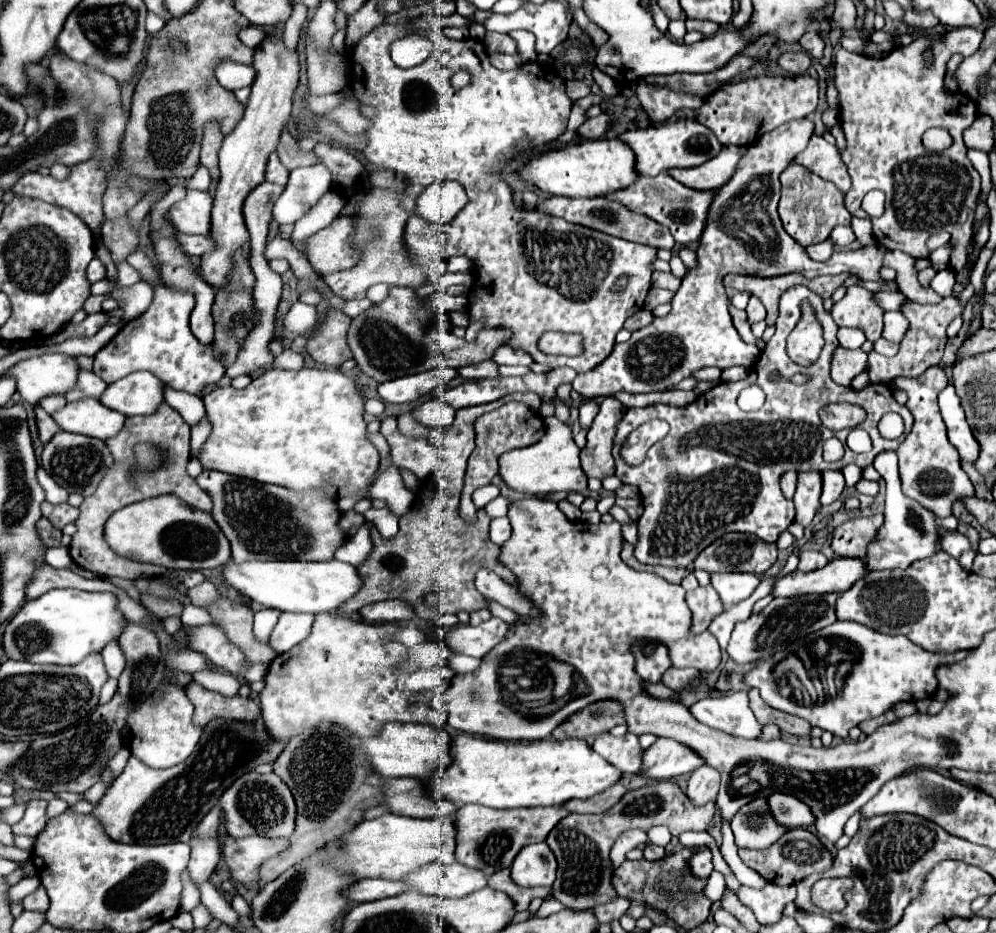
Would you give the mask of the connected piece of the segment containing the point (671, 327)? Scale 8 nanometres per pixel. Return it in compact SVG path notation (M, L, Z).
M808 118L802 120L792 120L776 128L774 132L762 136L756 144L752 144L738 162L738 168L734 170L734 176L714 192L714 204L710 204L706 228L700 236L698 248L696 248L696 268L688 268L688 272L682 278L682 286L678 288L674 300L672 300L672 312L664 318L654 318L648 326L636 330L632 338L624 344L616 344L612 354L594 370L586 374L578 374L576 380L572 382L572 388L582 394L586 400L596 400L596 398L608 398L618 392L656 392L656 390L666 390L672 384L678 384L680 380L688 378L694 370L704 368L704 366L716 366L716 368L730 368L730 366L744 366L750 368L756 364L760 350L754 344L746 344L738 332L734 332L730 312L728 312L728 296L722 286L722 278L728 272L734 274L750 274L750 276L782 276L790 272L798 272L806 278L816 278L824 274L840 274L840 272L850 272L856 274L860 280L874 280L882 282L884 278L880 276L882 268L882 258L884 258L884 248L878 244L846 252L838 250L832 254L830 260L826 262L814 262L808 258L806 250L786 234L782 228L780 216L778 216L778 200L780 200L780 172L788 166L790 158L798 152L802 152L808 146L810 136L814 134L814 124Z

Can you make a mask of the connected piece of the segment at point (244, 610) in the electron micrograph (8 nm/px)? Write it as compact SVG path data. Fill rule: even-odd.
M220 598L216 604L210 606L210 616L226 632L226 636L246 654L246 658L250 662L268 664L270 660L274 660L276 652L270 646L258 644L252 636L254 612L248 606L244 606L244 604L234 606L230 600Z

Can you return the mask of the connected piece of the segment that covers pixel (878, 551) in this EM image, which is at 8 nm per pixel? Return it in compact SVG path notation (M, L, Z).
M884 450L876 456L874 468L882 474L886 480L886 520L882 528L878 530L878 536L868 544L868 554L866 564L870 564L870 570L892 570L892 568L908 568L914 560L926 558L936 554L940 548L936 546L936 528L938 524L948 530L956 530L958 527L958 518L936 518L930 510L920 506L916 500L910 500L902 494L901 479L898 476L898 458L894 450Z

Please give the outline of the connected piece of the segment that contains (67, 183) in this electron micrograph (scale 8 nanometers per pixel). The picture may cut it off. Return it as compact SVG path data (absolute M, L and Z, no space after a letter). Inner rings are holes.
M94 158L82 164L70 166L70 174L66 180L56 180L40 172L28 172L14 186L14 196L22 196L28 200L44 200L44 202L72 210L76 216L80 216L86 222L86 226L92 230L96 238L100 238L102 224L104 224L104 212L102 212L104 192L106 192L106 170L102 168L100 160L94 160Z

